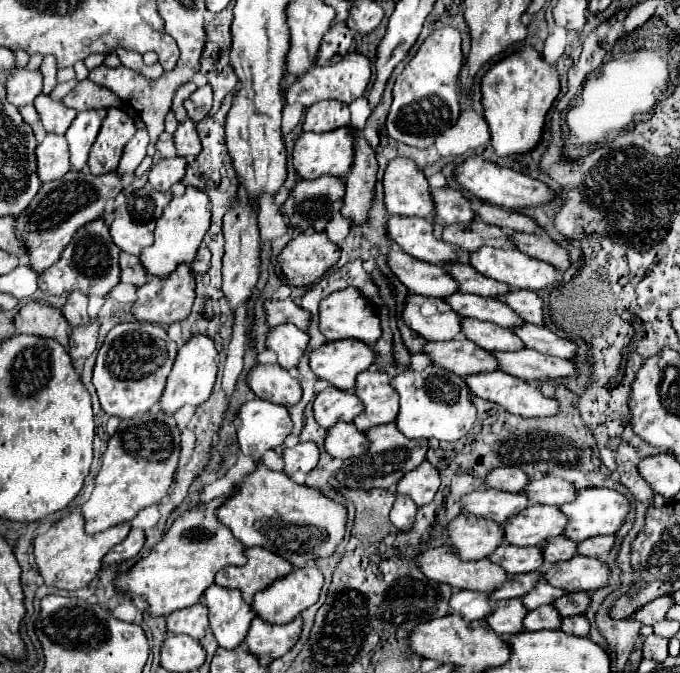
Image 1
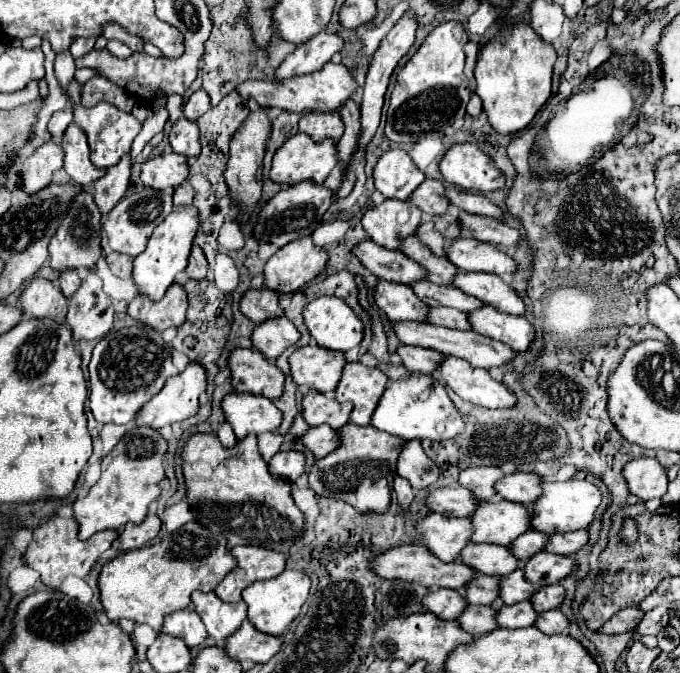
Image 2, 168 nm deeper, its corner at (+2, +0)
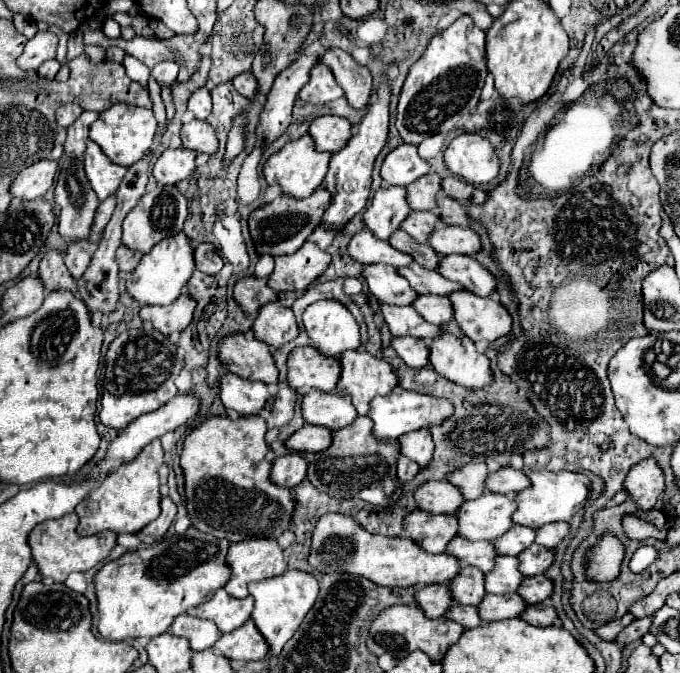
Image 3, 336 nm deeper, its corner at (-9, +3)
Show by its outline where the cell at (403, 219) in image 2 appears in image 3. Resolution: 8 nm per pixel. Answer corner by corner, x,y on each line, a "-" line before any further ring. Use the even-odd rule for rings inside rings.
379,187
371,205
363,213
363,221
375,237
387,241
409,213
411,209
407,205
403,187

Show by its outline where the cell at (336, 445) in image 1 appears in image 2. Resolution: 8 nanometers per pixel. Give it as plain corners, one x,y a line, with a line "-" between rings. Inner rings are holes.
316,426
302,436
302,442
320,460
332,450
336,450
336,446
340,446
340,434
330,426

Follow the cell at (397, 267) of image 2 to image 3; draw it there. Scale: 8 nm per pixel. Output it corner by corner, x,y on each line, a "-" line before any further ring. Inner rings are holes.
361,229
359,233
355,233
349,241
347,251
361,265
385,263
393,267
403,267
411,263
411,255
393,249
389,243
383,243
381,239
375,239
375,235
371,235
369,229

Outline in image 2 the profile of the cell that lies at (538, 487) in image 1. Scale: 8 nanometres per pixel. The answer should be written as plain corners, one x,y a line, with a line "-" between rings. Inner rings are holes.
514,472
496,482
496,492
504,498
510,494
512,498
506,498
510,502
532,506
532,502
540,498
540,482
542,478
534,472

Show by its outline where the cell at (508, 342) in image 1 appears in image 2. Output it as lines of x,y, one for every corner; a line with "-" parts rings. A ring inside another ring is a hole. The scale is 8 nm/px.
430,308
428,316
430,324
436,326
446,326
446,328
456,328
456,330
472,330
472,324
468,322
468,314
454,310
454,308

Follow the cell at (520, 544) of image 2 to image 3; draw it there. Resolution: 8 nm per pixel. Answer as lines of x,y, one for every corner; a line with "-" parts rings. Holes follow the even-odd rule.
515,525
511,527
511,531
507,531
507,535
495,539
495,551
499,551
499,555
517,557
523,549
527,549
533,543
533,539
535,539
535,529

